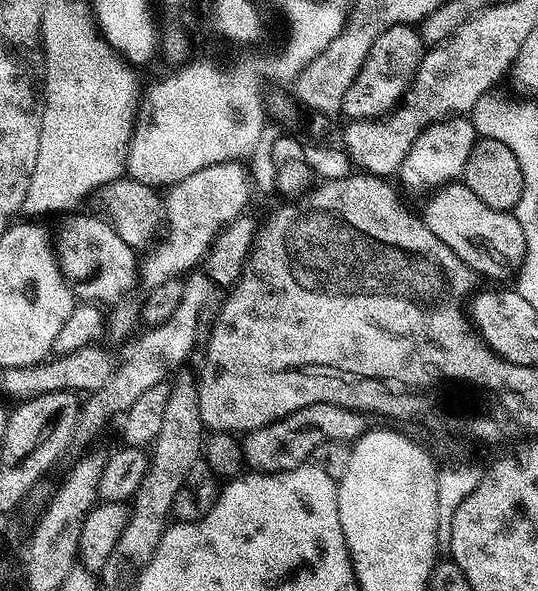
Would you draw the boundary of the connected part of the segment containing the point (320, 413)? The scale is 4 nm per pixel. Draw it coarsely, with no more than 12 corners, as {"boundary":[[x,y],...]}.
{"boundary":[[337,407],[297,409],[248,432],[256,474],[306,464],[323,442],[354,442],[361,426]]}

